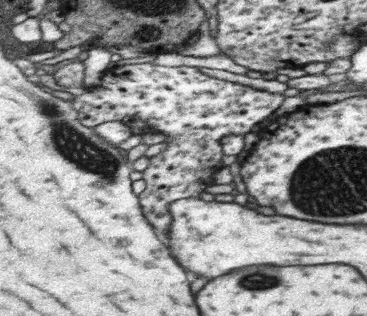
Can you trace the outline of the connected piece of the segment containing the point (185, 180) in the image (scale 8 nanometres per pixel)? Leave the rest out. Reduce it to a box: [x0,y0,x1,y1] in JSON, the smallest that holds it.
[70,63,285,234]

